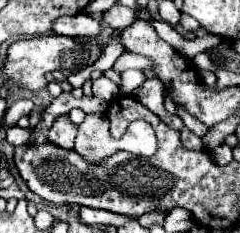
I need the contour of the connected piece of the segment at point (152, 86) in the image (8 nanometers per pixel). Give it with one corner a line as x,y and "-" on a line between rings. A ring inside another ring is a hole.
150,79
150,81
146,81
142,87
136,87
132,95
134,95
142,105
146,105
152,113
156,113
168,127
172,127
172,129
178,131
178,129
184,125
180,117
176,117
176,115
172,115
172,113
168,113
168,111
164,109
164,91
162,91
162,83
160,83
158,79

